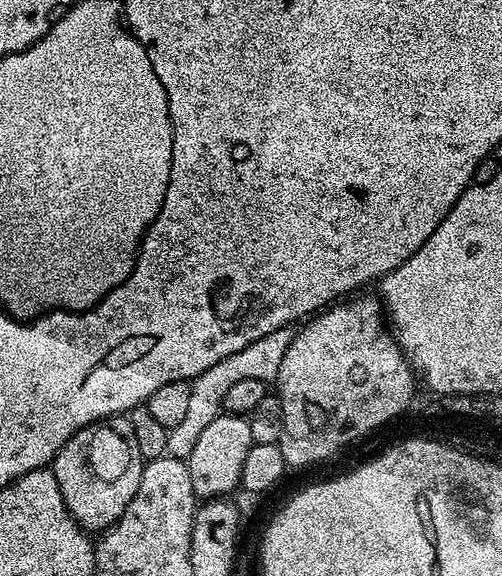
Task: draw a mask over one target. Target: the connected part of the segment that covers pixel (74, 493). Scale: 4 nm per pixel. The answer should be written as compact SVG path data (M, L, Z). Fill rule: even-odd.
M97 422L88 425L86 431L78 432L69 438L66 446L58 450L58 454L51 462L51 470L54 478L58 478L58 490L62 490L62 498L70 510L70 514L76 519L77 524L89 534L100 534L112 527L118 518L130 506L134 494L138 490L138 482L142 478L142 470L145 461L138 454L135 444L131 439L124 438L120 448L124 451L124 469L113 476L99 476L94 469L88 468L88 435L112 436L116 428L112 422Z

